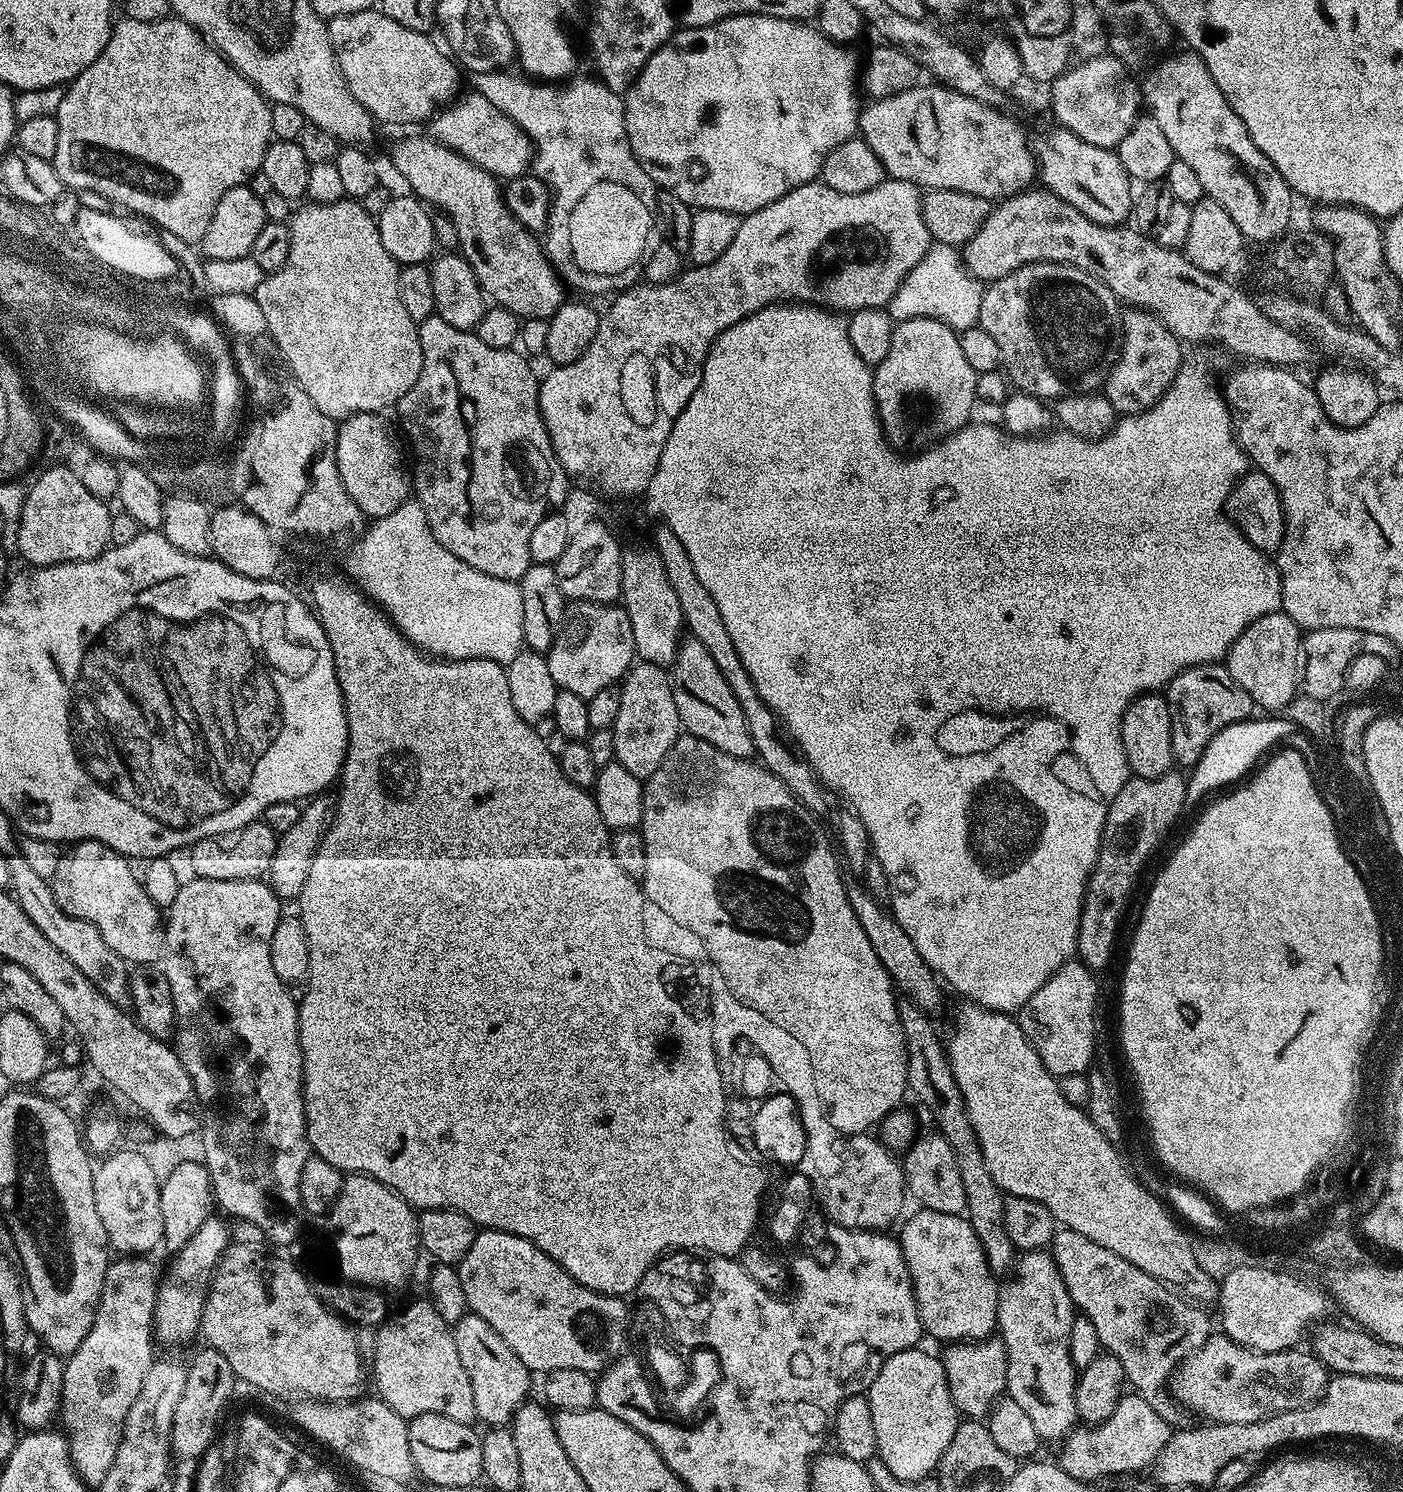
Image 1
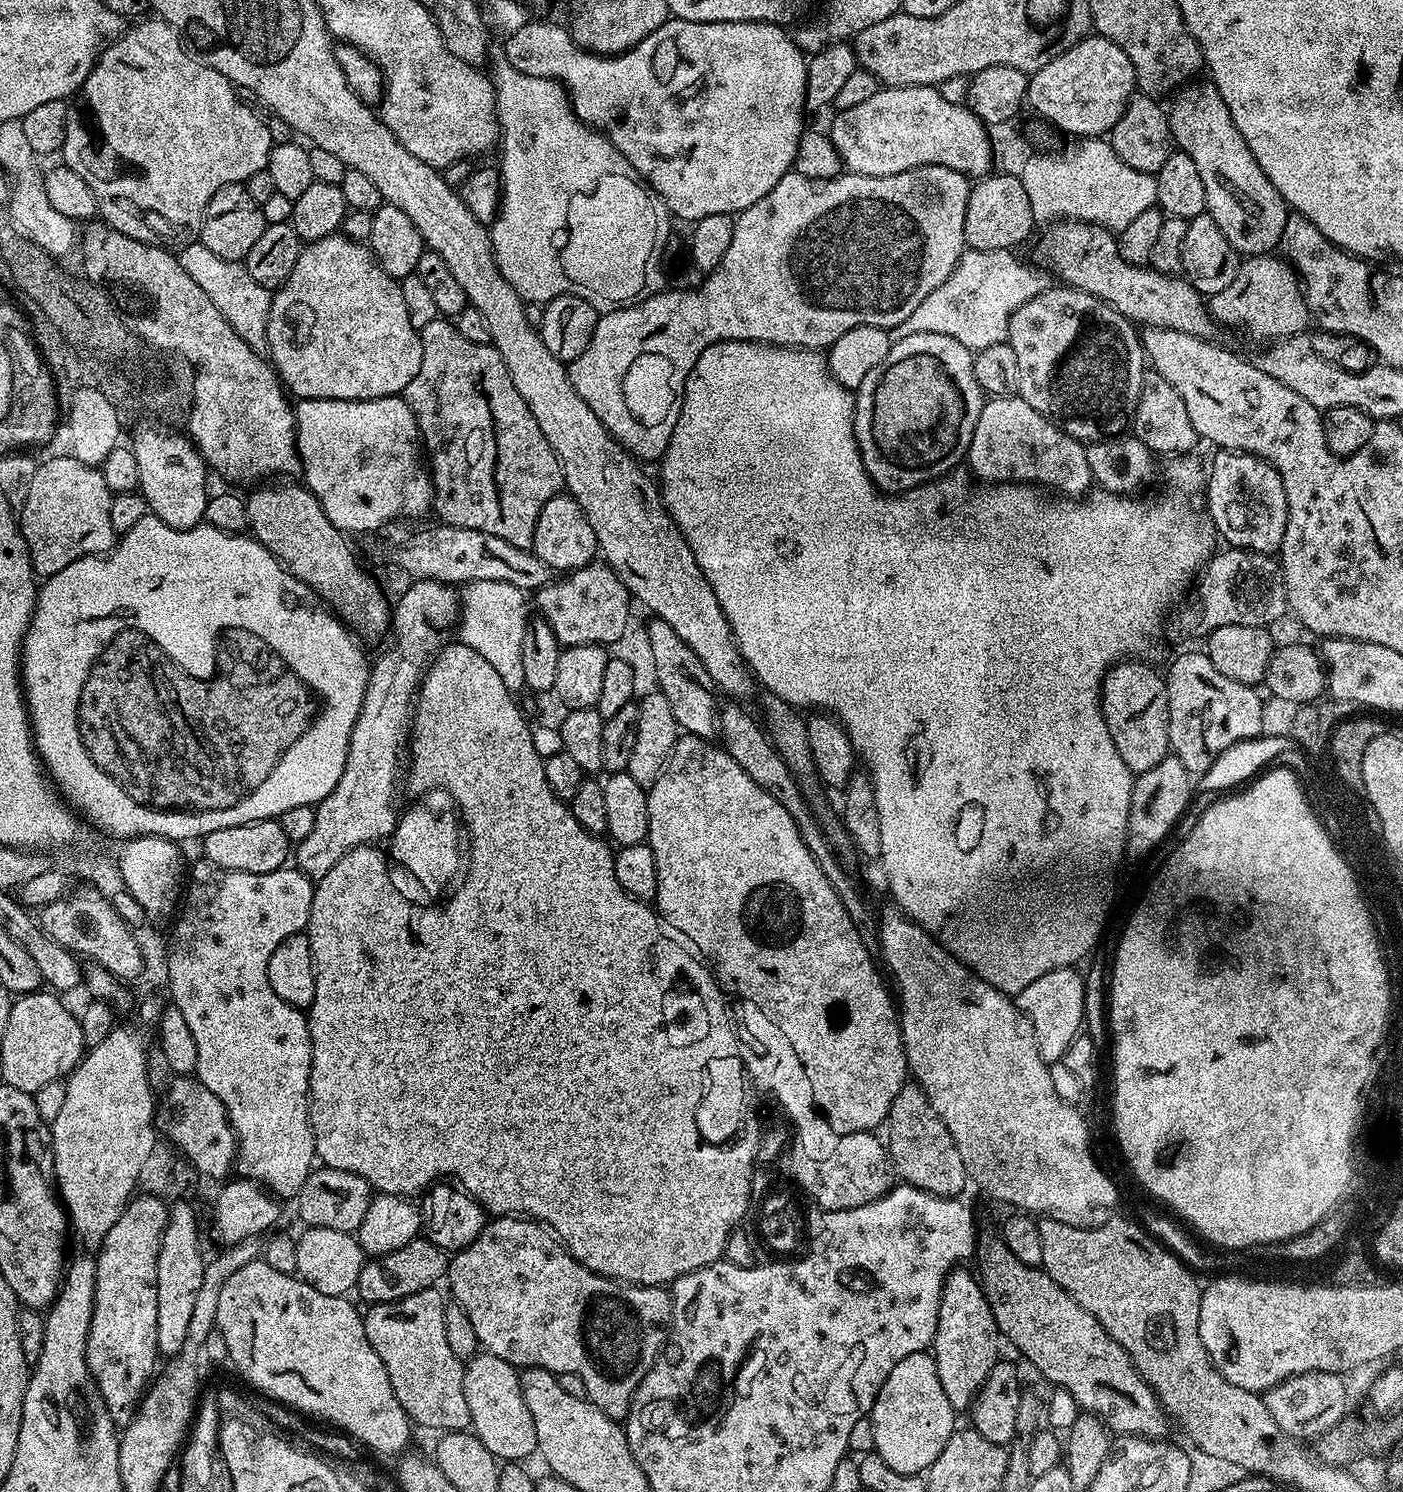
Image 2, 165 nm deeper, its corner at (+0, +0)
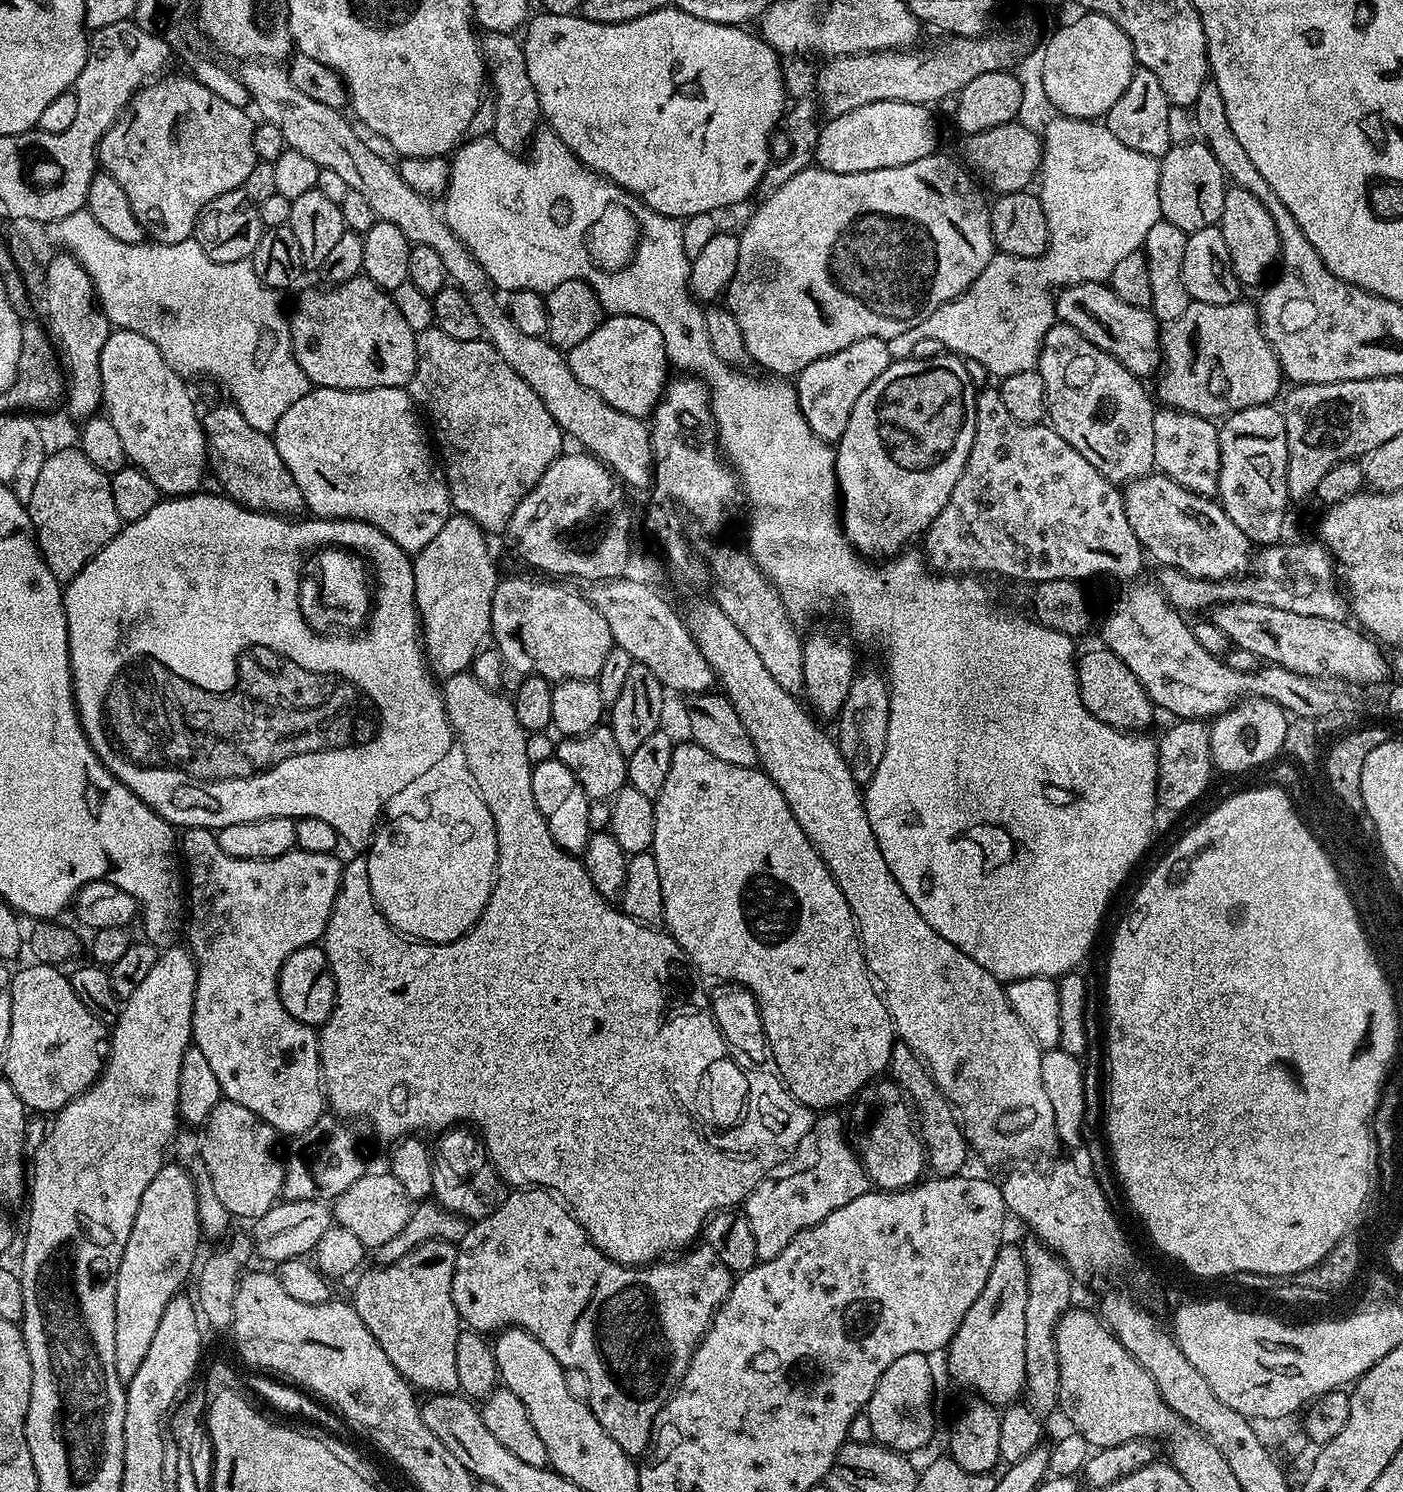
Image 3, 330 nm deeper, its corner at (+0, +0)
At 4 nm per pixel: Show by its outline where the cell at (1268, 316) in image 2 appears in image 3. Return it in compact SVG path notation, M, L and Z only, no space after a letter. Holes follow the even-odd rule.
M1247 298L1229 304L1192 300L1179 318L1167 321L1162 332L1162 371L1159 376L1154 396L1161 405L1205 418L1223 418L1244 408L1272 404L1275 396L1281 395L1280 383L1286 380L1264 327L1260 324L1257 305L1253 301L1251 304Z

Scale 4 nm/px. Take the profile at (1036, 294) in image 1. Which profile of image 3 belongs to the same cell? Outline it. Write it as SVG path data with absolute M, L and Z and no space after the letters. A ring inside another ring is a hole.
M1059 322L1053 323L1052 329L1044 335L1038 371L1048 395L1046 416L1050 421L1050 427L1062 434L1062 438L1066 438L1066 442L1070 442L1070 446L1074 446L1074 450L1078 450L1078 454L1082 454L1082 458L1086 458L1086 462L1094 466L1094 470L1098 470L1113 484L1124 486L1149 475L1156 468L1154 414L1157 405L1149 389L1147 392L1140 385L1143 384L1141 377L1126 370L1122 362L1118 362L1106 350L1094 346L1094 342L1078 334L1074 326Z

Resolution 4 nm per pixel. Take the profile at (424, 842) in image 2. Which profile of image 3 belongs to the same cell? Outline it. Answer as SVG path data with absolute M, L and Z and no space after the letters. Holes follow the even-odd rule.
M428 778L415 780L410 782L410 786L404 787L403 790L398 790L398 794L394 794L394 798L389 802L386 809L386 819L377 827L371 845L366 852L368 877L370 878L370 890L372 891L374 902L380 908L380 913L386 917L388 923L397 932L426 944L449 944L465 936L480 921L480 916L486 910L488 899L492 893L492 883L496 880L498 842L496 841L494 818L479 792L469 783L456 784L452 782L447 790L442 790L437 789L430 781L431 779Z

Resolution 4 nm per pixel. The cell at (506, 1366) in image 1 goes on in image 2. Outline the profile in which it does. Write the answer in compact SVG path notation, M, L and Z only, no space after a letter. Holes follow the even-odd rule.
M485 1351L464 1364L464 1393L466 1406L470 1406L471 1431L480 1439L482 1446L486 1446L486 1450L490 1450L490 1454L500 1462L524 1462L528 1455L536 1452L538 1434L534 1434L534 1418L530 1418L530 1406L526 1406L520 1377L521 1373L513 1364Z

